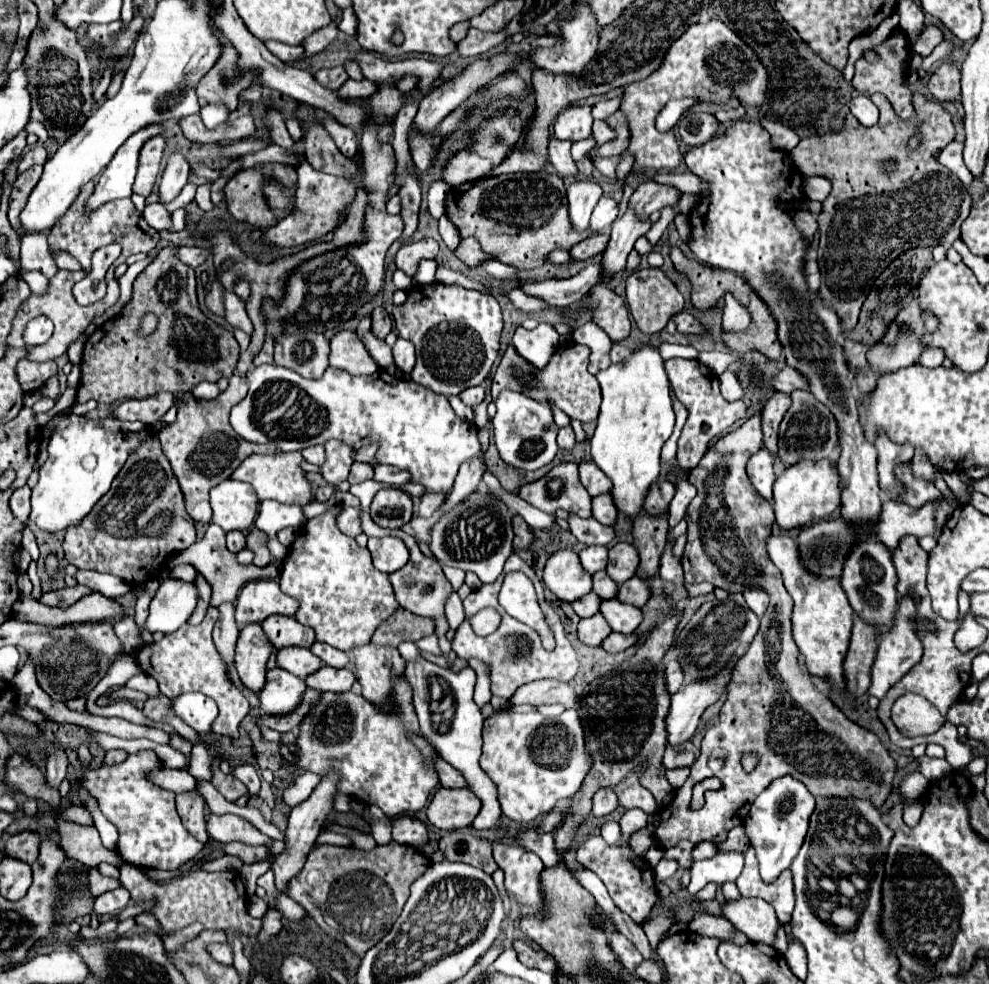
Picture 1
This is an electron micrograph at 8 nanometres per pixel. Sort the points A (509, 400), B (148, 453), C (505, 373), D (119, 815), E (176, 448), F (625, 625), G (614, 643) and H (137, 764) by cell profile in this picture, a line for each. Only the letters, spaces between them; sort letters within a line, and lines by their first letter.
A
B
C
D H
E
F
G

